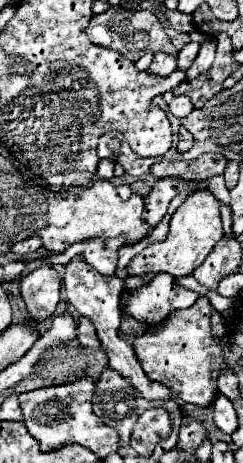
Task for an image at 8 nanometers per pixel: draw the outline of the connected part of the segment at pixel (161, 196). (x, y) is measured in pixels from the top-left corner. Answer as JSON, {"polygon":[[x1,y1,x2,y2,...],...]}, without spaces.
{"polygon":[[164,178,160,179,154,189,144,197,146,209,144,209,144,221,150,225,156,225,168,209,170,201,178,195,182,189,208,189,206,181,184,181,184,179]]}

